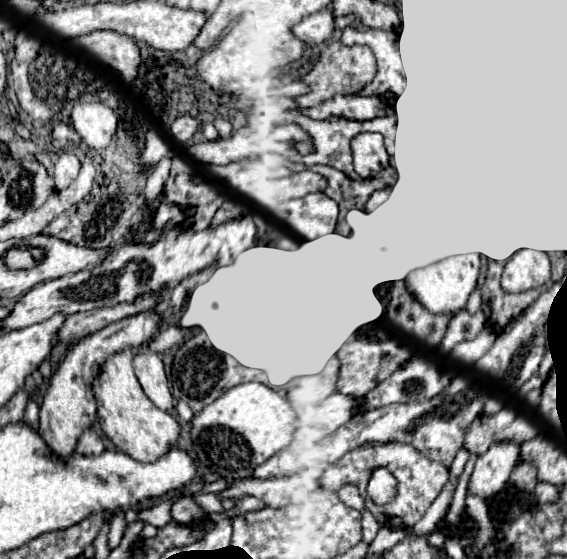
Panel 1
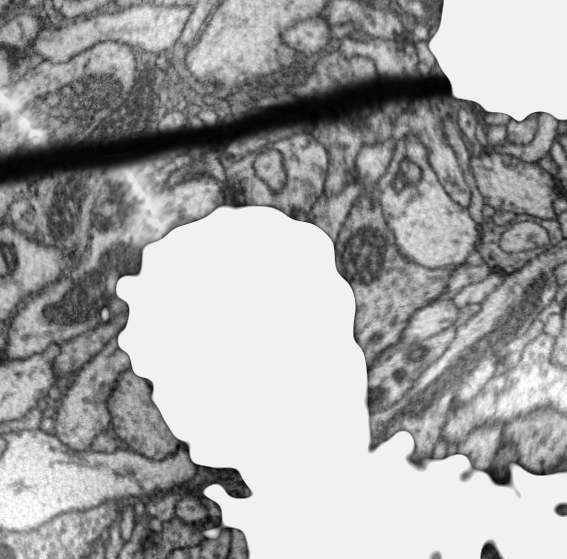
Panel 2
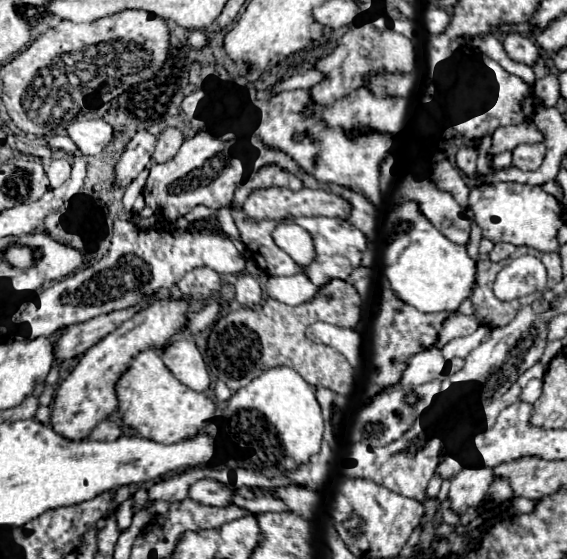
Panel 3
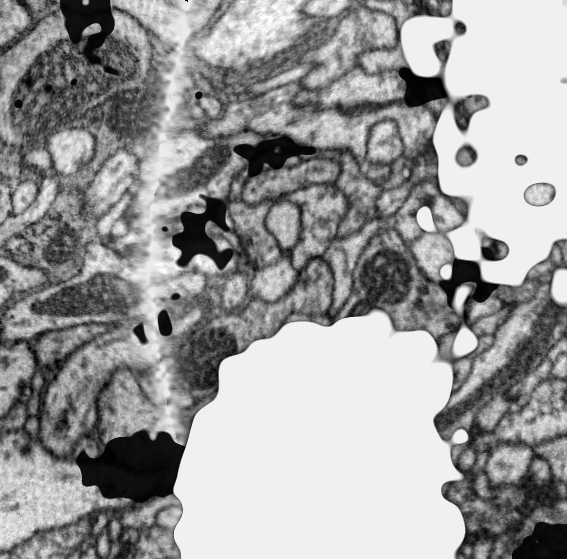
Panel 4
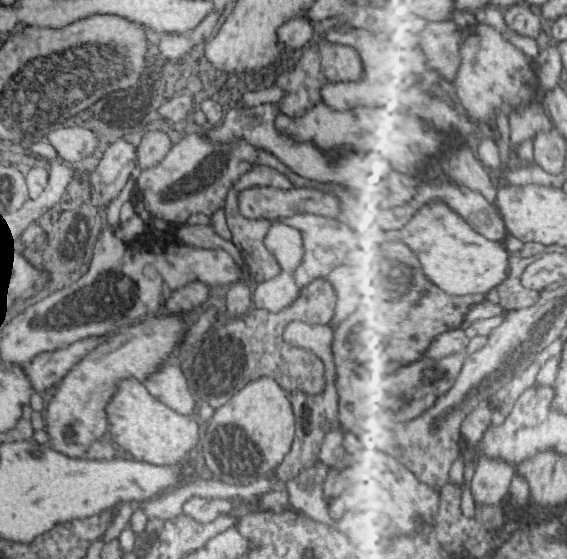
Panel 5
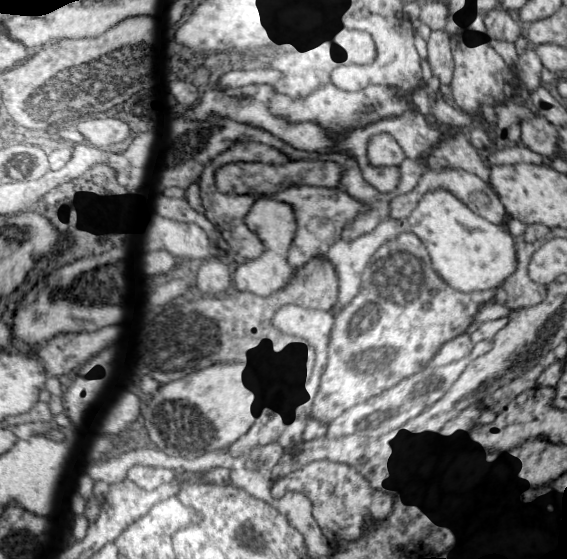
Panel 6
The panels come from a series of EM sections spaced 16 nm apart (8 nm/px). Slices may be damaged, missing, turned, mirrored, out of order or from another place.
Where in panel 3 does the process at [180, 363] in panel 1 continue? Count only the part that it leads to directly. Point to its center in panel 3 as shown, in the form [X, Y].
[252, 340]

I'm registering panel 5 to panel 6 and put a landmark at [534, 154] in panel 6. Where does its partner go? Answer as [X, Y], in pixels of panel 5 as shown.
[545, 175]

